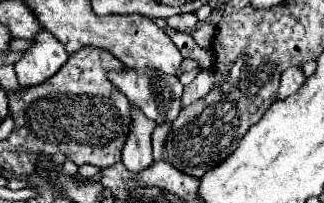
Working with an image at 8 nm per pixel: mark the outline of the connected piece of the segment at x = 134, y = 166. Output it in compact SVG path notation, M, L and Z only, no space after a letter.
M131 106L131 128L123 146L123 164L129 172L141 172L149 164L153 164L151 154L151 134L155 130L155 122L145 118L137 106Z

